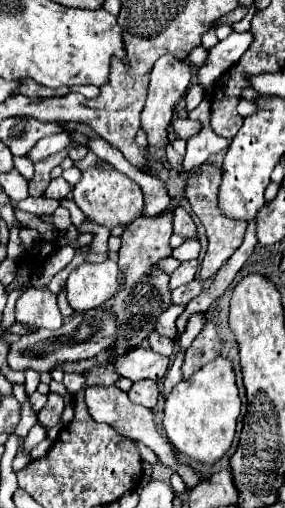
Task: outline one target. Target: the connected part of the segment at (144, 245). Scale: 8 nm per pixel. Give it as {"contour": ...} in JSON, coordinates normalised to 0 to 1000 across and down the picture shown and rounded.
{"contour":[[[589,407],[575,419],[540,423],[540,427],[498,423],[477,435],[463,435],[428,459],[414,522],[442,541],[442,569],[358,600],[358,604],[393,608],[414,620],[414,632],[428,644],[421,659],[400,675],[414,695],[484,683],[519,663],[519,656],[540,652],[547,624],[604,596],[596,569],[589,569],[589,541],[533,530],[533,522],[561,506],[589,506],[604,494],[589,482],[589,470],[604,463],[604,427],[611,427],[611,407]]]}

